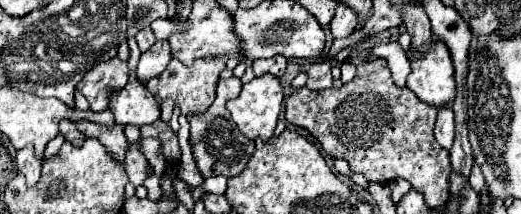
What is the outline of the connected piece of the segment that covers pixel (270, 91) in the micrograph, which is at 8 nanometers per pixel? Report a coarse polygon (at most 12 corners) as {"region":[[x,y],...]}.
{"region":[[265,75],[227,109],[247,139],[269,141],[283,89]]}

